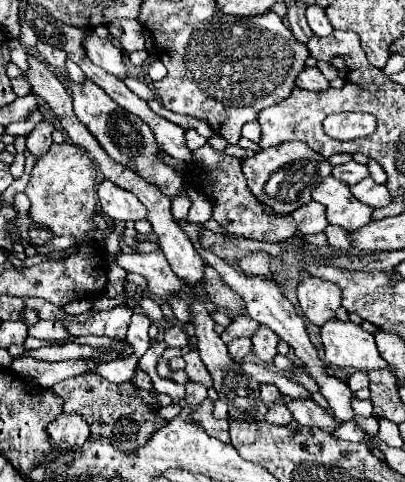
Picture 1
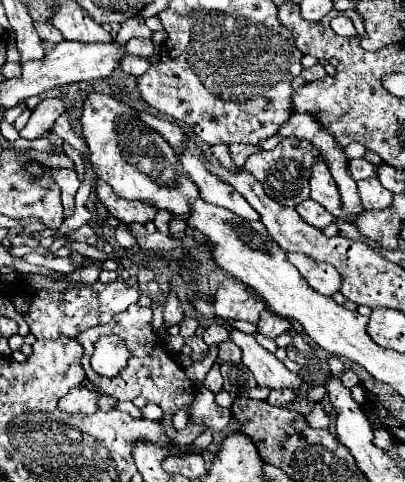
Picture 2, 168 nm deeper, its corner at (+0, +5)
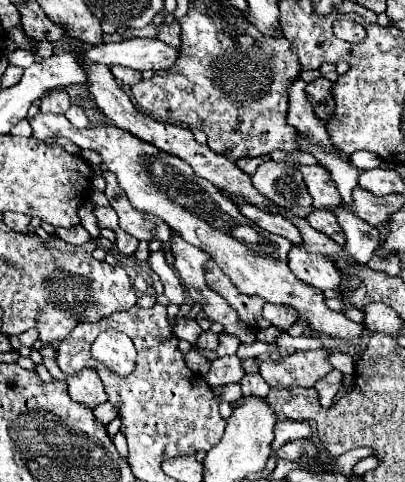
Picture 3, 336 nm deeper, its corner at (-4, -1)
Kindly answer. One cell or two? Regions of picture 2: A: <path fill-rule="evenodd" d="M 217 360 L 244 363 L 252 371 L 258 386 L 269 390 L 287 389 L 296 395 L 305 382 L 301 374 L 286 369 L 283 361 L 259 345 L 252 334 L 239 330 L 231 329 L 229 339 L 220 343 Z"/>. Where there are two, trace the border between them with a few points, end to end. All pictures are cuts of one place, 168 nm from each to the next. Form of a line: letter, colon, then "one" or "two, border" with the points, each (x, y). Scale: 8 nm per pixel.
A: two, border (229, 337), (239, 348), (241, 361)

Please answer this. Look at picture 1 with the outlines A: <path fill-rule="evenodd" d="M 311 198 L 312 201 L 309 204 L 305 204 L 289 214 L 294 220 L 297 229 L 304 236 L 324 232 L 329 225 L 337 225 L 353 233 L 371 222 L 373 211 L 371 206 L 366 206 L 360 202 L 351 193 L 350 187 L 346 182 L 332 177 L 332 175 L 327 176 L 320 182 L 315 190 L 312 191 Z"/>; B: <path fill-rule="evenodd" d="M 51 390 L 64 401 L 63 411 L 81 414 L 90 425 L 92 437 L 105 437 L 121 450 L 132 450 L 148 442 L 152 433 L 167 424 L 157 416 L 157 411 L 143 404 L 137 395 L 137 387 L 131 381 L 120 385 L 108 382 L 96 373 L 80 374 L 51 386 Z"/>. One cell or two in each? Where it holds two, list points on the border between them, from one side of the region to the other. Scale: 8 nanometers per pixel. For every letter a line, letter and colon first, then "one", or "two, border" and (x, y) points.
A: two, border (312, 201), (315, 200), (323, 205), (325, 218), (329, 224)
B: one

